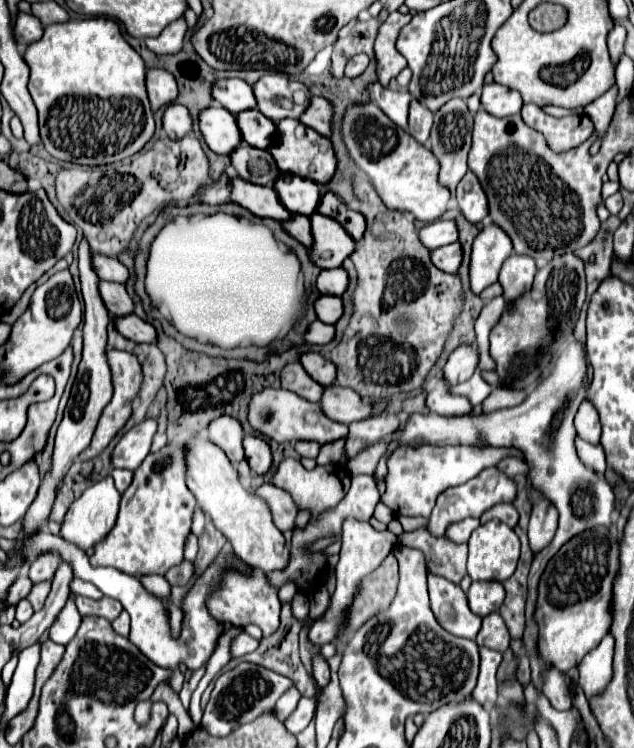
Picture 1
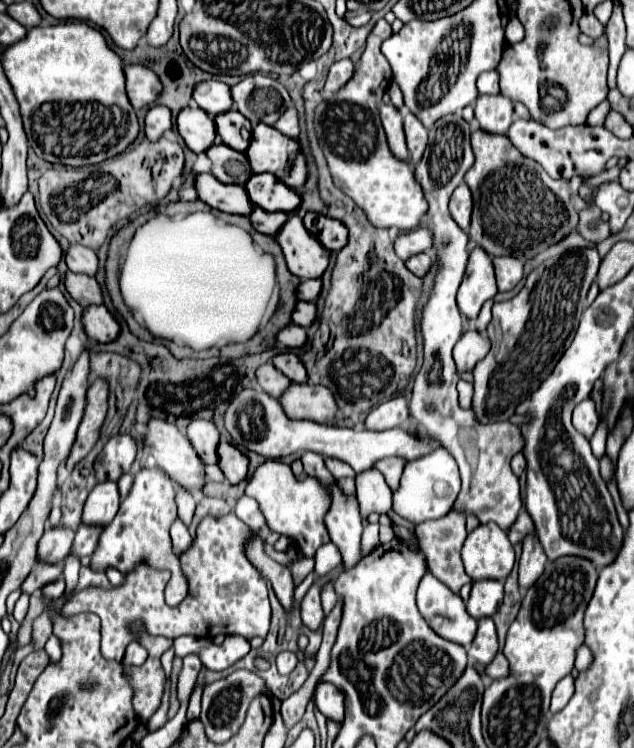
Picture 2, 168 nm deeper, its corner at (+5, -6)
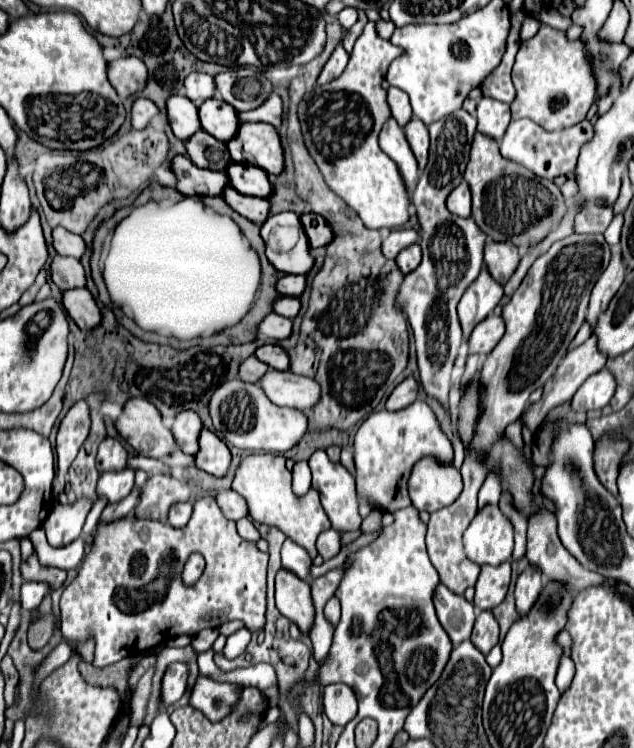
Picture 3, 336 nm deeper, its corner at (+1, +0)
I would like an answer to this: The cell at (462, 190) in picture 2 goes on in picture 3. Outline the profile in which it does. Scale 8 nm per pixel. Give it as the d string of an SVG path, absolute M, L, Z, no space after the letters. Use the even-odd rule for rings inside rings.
M461 182L447 198L447 210L455 216L471 216L471 192L465 182Z

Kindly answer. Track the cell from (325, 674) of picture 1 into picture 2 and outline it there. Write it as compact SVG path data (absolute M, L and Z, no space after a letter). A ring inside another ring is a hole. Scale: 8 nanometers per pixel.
M319 682L315 686L315 704L329 720L343 720L343 694L331 682Z

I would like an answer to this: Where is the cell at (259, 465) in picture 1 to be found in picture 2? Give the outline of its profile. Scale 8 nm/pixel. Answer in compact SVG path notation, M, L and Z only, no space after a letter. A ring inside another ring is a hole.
M221 440L219 444L219 466L223 466L225 478L231 484L239 484L247 478L249 472L249 458L231 442Z

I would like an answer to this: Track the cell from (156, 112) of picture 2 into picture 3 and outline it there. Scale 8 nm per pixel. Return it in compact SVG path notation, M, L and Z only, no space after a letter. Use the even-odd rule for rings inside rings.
M137 98L131 106L131 126L135 130L143 130L149 124L149 120L157 114L159 114L159 110L155 108L155 104L151 104L151 100Z

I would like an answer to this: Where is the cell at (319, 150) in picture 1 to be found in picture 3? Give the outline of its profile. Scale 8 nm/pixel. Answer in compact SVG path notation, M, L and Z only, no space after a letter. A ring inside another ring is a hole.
M241 122L237 134L227 142L227 150L233 162L257 166L269 176L283 170L283 148L271 124Z

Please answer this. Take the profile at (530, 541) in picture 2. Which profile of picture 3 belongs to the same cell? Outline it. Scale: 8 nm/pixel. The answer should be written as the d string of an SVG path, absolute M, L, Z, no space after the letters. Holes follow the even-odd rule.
M529 566L517 580L515 586L515 606L519 616L529 614L529 610L533 608L533 604L537 602L539 594L543 588L543 576L535 566Z

